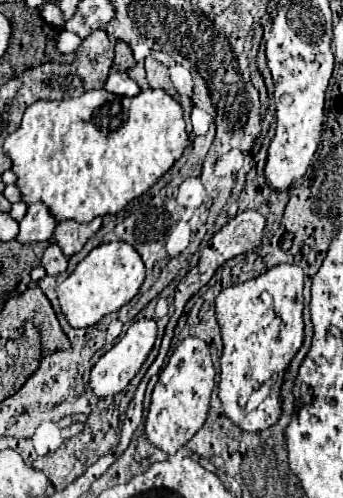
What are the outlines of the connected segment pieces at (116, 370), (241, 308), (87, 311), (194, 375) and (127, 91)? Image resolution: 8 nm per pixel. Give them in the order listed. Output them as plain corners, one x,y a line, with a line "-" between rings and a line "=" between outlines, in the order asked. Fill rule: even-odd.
136,320
128,330
126,334
122,336
122,340
118,344
114,344
104,356
100,356
100,360
92,366
90,370
90,390
98,396
98,398
110,398
118,392
122,392
128,382
136,376
136,372
140,370
140,366
144,364
144,360
148,358
152,346
154,346
154,340
156,340
156,322
154,320
=
278,264
258,278
224,288
216,296
214,310
224,340
224,352
220,358
220,400
224,414
246,432
266,430
276,424
280,416
278,388
282,384
282,374
304,340
302,280
304,274
300,266
-
266,380
274,380
270,396
254,410
246,410
250,394
=
110,242
96,246
78,266
76,270
56,286
58,302
74,328
94,326
102,316
120,310
128,304
140,290
144,282
144,262
140,254
128,242
=
188,336
176,346
168,358
168,364
160,372
158,384
154,386
146,416
146,438
156,448
166,454
176,454
176,450
182,448
202,428
210,406
210,394
215,387
215,376
216,371
206,342
=
114,70
110,72
104,88
116,96
136,96
140,92
138,84
126,72
114,72

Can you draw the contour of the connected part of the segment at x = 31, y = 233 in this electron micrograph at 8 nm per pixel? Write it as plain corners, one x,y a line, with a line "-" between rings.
42,204
28,206
24,220
20,222
20,232
16,242
30,244
30,242
46,242
52,238
56,228
56,220
50,218
50,212

